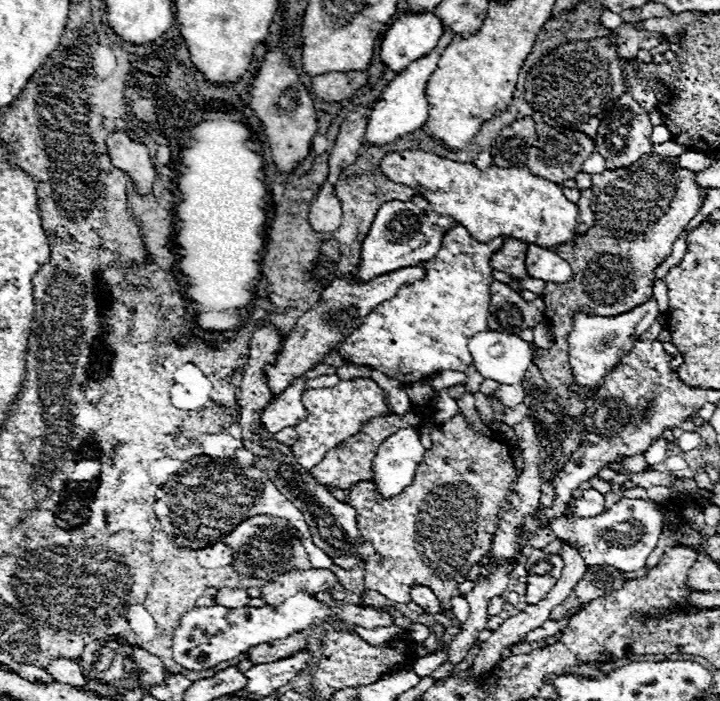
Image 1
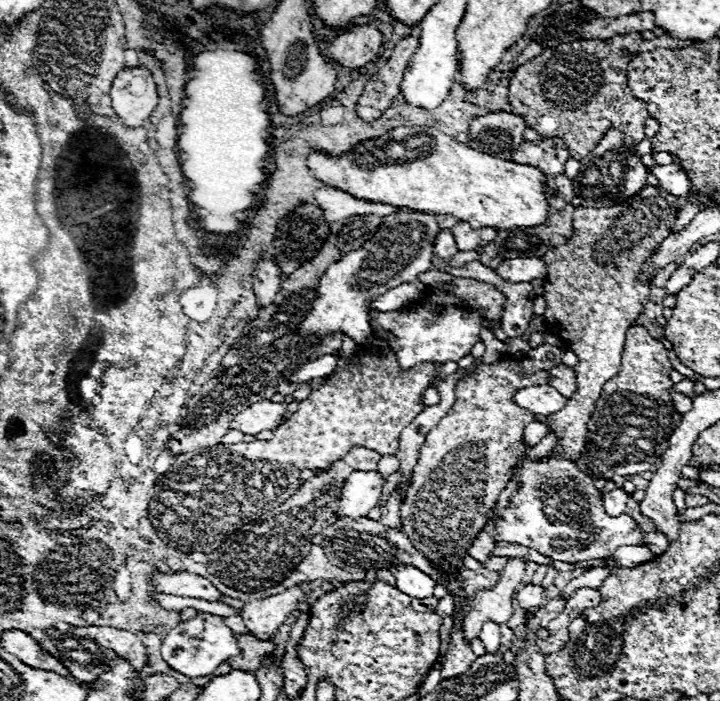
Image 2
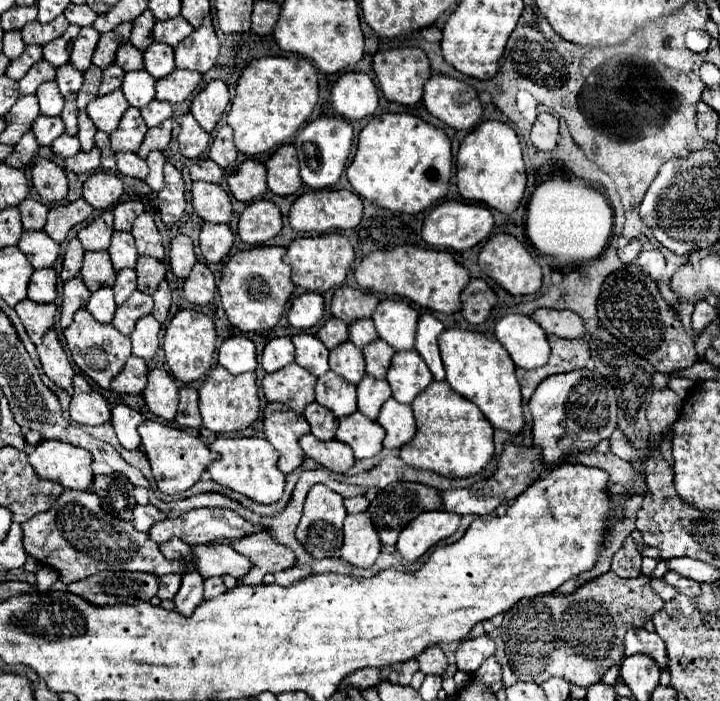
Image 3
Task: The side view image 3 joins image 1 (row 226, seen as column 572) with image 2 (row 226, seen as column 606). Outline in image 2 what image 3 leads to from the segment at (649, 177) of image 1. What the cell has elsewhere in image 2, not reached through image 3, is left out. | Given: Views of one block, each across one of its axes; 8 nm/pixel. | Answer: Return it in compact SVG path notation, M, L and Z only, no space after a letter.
M646 186L640 194L636 194L632 200L626 200L624 204L612 206L612 208L576 208L574 210L574 232L570 238L570 244L554 246L550 248L542 258L548 262L548 274L544 284L544 298L546 298L546 314L544 322L552 334L562 338L568 348L578 356L576 372L576 394L568 398L568 404L548 416L546 424L558 434L558 446L554 452L560 452L564 458L578 460L580 452L584 452L584 444L588 438L588 420L592 418L592 412L596 408L596 400L602 394L604 382L608 382L612 376L616 376L620 368L620 356L626 342L626 330L636 324L638 314L648 302L648 288L642 286L636 276L640 266L646 262L648 256L652 256L660 242L670 234L672 220L676 218L674 210L674 196L662 190L660 186Z

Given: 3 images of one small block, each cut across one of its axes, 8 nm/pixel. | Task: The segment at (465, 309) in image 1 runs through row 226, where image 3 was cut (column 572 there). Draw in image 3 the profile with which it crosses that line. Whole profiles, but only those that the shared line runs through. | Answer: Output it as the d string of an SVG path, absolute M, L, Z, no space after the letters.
M596 450L592 452L574 452L566 456L568 464L584 464L584 466L596 466L602 468L610 474L608 478L608 494L624 492L624 490L634 490L634 492L646 492L646 482L644 478L626 462L616 458L614 454L600 454Z

